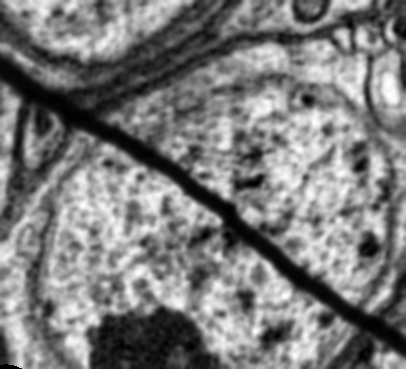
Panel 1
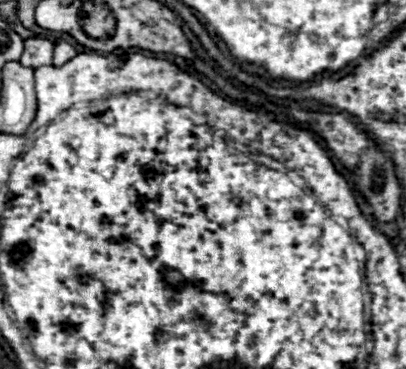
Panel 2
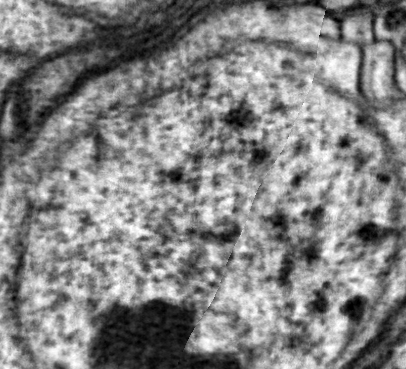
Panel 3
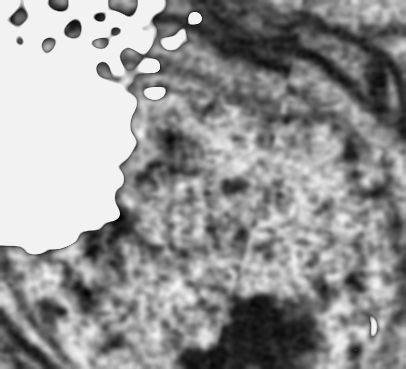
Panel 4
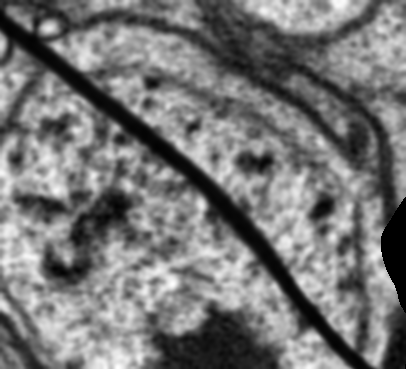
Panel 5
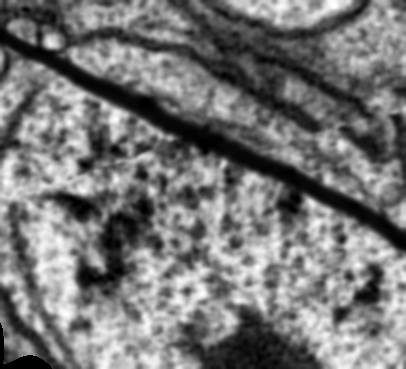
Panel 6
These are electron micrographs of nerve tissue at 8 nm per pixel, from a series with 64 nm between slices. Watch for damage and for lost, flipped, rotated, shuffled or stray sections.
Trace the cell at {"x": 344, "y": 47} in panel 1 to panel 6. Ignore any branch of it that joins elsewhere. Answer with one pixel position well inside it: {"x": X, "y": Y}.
{"x": 52, "y": 39}

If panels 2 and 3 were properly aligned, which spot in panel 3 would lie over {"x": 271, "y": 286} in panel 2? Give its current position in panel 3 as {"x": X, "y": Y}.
{"x": 122, "y": 230}

